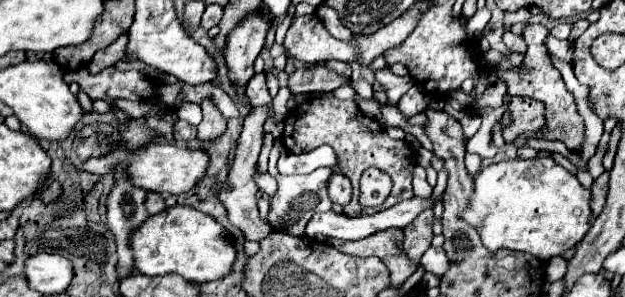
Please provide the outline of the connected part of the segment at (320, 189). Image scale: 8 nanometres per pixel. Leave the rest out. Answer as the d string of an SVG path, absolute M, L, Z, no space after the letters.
M276 140L270 152L268 160L268 173L275 175L279 189L275 193L275 197L271 199L271 211L269 211L269 223L273 229L285 229L289 235L301 235L303 225L313 217L313 213L319 211L329 211L331 209L331 199L327 193L327 183L329 183L329 175L333 175L333 171L329 167L319 167L309 175L291 175L285 177L281 175L276 168L276 160L279 159L284 144L281 140Z

